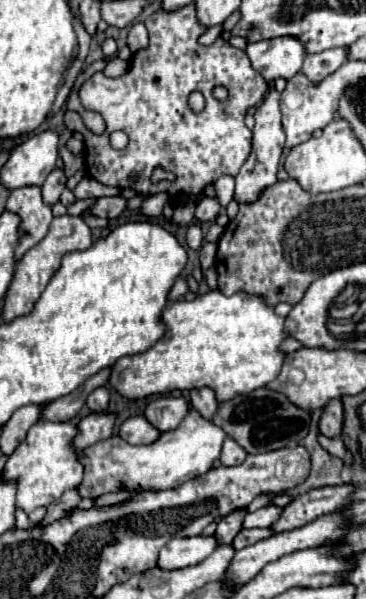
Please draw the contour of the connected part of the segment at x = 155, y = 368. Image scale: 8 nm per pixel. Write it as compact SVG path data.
M219 290L197 296L195 300L179 300L169 304L161 312L161 322L165 324L165 336L153 344L147 352L125 356L111 366L109 384L125 398L139 400L151 394L165 394L171 390L193 390L193 388L211 388L219 402L233 400L233 396L249 394L257 388L273 382L281 370L285 354L279 352L279 344L287 338L285 320L273 312L273 306L267 306L259 296L237 292L225 296Z

